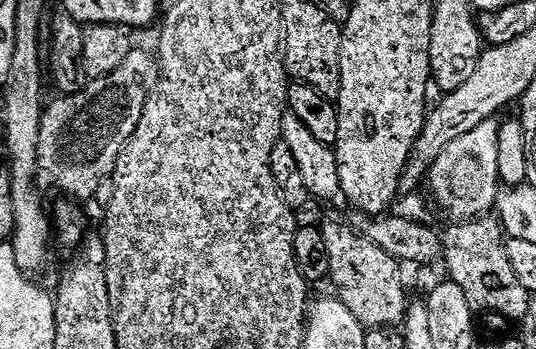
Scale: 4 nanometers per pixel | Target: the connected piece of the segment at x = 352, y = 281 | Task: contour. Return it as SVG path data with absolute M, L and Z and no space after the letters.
M339 222L322 223L321 229L331 257L329 282L340 290L338 293L341 295L345 308L349 308L349 312L353 312L353 316L365 328L398 327L407 317L409 305L407 286L403 283L404 267L400 261L368 238L363 238L350 228L345 228L343 222L342 224Z

